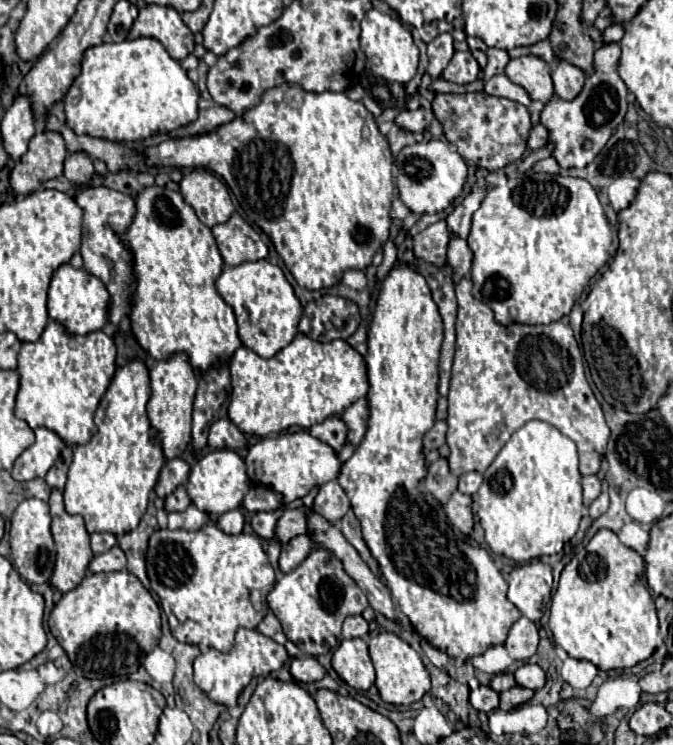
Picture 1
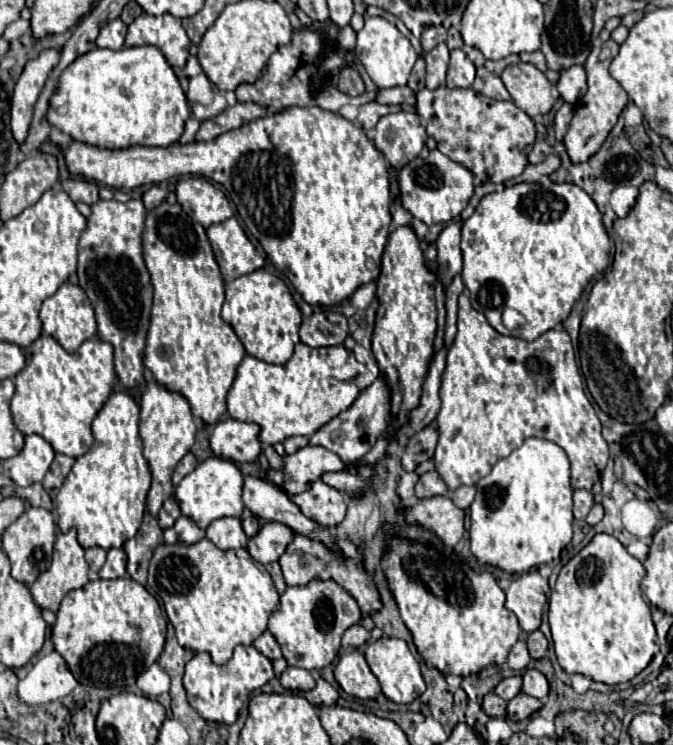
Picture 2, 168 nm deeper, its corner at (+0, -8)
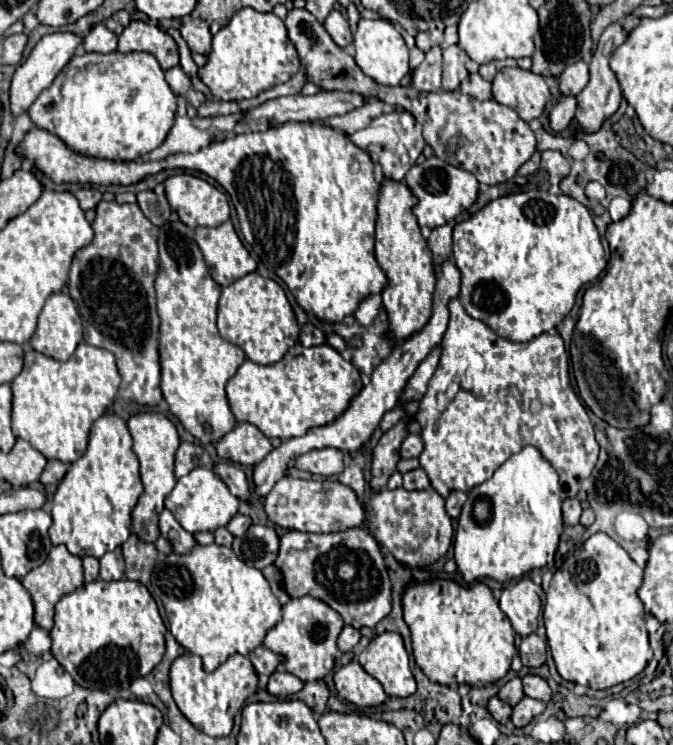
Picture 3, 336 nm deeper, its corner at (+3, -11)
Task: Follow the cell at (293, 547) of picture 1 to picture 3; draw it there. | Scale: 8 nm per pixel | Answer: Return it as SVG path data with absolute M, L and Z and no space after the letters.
M349 528L335 534L285 532L281 538L275 566L283 574L283 586L291 598L315 596L335 608L345 624L353 628L375 628L391 612L391 582L387 566L375 538L361 530Z

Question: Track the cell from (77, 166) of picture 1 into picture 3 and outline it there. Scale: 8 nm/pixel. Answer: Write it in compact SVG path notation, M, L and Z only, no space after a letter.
M85 186L85 188L81 188L81 190L75 192L75 198L79 200L79 206L83 210L89 210L89 208L95 208L99 204L101 192L97 188L93 188L93 186Z

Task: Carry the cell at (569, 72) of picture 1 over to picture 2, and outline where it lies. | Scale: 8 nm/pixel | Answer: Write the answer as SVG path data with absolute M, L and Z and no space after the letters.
M572 65L570 69L560 71L560 81L556 87L566 103L576 103L588 89L584 65Z

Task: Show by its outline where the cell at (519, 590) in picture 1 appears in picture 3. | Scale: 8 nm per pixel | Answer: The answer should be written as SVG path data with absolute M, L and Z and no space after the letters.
M527 576L503 590L499 600L501 610L507 614L513 630L519 636L529 636L537 630L537 618L543 605L542 594L544 595L544 591L541 585L535 584Z

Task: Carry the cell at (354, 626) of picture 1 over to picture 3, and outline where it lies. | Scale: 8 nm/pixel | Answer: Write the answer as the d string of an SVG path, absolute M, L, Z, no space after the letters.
M345 626L345 628L343 628L343 632L339 634L337 646L339 646L339 650L341 650L341 652L349 652L349 650L353 650L353 648L355 648L355 644L357 644L359 640L361 640L359 630L355 630L355 628L351 628L351 626Z

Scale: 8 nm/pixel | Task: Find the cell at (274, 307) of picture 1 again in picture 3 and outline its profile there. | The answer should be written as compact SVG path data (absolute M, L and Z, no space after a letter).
M251 272L233 284L225 286L219 298L217 312L219 334L239 346L245 356L257 364L275 364L299 340L299 324L285 290L271 278Z

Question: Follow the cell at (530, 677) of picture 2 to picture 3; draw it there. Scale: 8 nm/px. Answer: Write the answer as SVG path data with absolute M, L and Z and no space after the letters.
M535 674L523 676L523 690L525 690L525 696L529 696L529 698L541 700L541 702L551 700L551 688L547 686L547 682L541 676L535 676Z

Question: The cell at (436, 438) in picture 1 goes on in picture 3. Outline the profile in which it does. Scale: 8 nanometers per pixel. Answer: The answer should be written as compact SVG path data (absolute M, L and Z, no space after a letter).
M409 434L401 446L401 458L417 458L423 452L425 444L419 434Z

